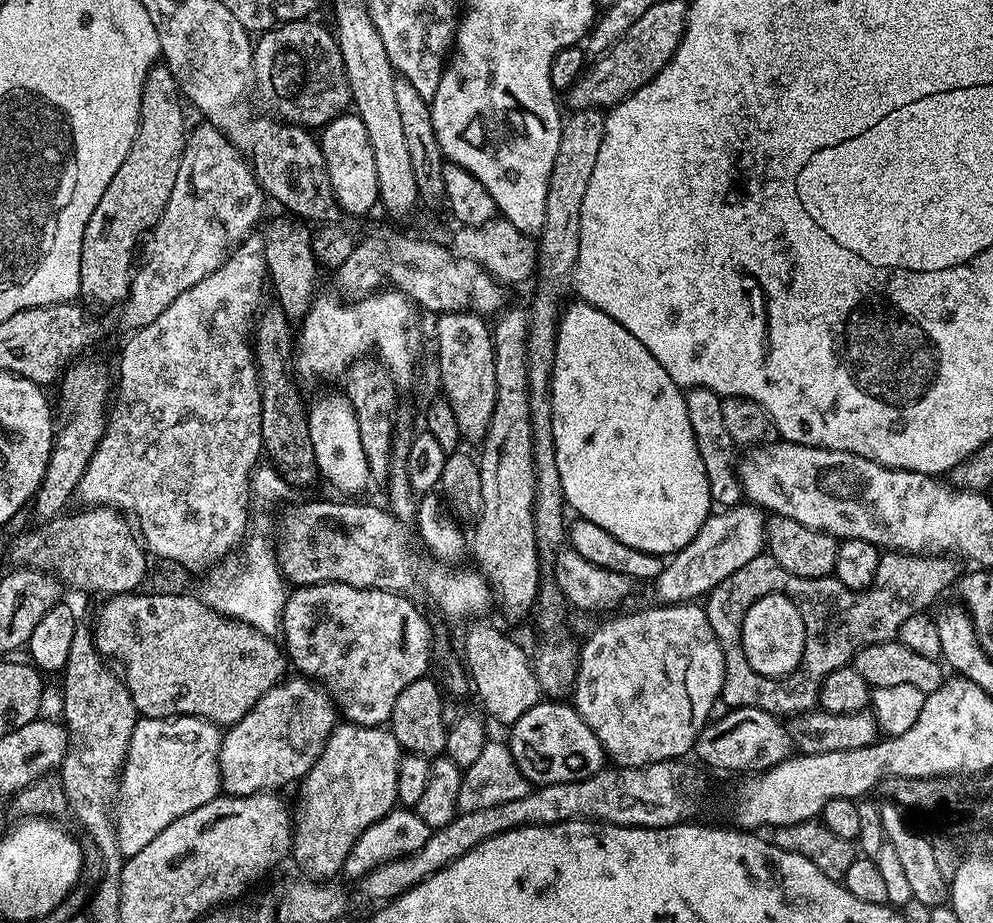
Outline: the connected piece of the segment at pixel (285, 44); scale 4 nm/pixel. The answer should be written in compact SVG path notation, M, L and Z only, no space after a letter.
M316 18L291 20L270 28L255 41L253 50L253 73L256 76L255 87L268 99L275 115L285 124L311 126L323 129L325 124L335 120L349 107L352 92L348 88L346 70L340 53L340 43L336 40L333 29L319 24Z

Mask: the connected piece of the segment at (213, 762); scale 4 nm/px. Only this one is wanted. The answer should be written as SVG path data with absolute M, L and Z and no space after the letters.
M197 716L137 719L124 769L118 777L114 805L118 846L124 857L138 854L138 850L154 842L170 822L221 795L221 739L222 732L217 725Z

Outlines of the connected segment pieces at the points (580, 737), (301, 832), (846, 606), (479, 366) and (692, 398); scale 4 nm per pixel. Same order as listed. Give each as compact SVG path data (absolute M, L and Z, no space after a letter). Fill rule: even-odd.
M548 698L530 706L530 710L510 726L512 733L506 737L514 762L518 762L518 770L522 770L532 786L585 780L606 767L606 753L594 730L586 726L571 703L559 704L556 700L559 699Z
M337 723L322 754L299 781L300 801L294 804L291 855L309 877L331 881L344 871L344 863L362 830L398 804L398 772L402 759L400 743L387 727Z
M885 551L878 562L878 574L871 586L862 592L855 592L845 586L842 581L832 576L822 578L802 578L782 570L778 562L770 555L761 554L750 558L742 570L734 570L730 578L718 582L706 597L703 605L706 618L710 622L710 630L714 630L714 638L718 638L722 658L724 659L724 685L720 691L720 700L725 709L734 708L757 708L766 710L777 718L791 718L793 716L803 716L806 712L811 712L817 707L816 704L822 700L822 689L825 687L827 678L834 674L834 670L847 668L856 659L856 654L871 644L881 644L893 639L899 633L902 622L919 612L928 612L931 604L947 590L955 585L962 575L962 569L956 564L955 559L947 555L925 556L923 554L913 554L911 552ZM772 592L782 592L789 596L798 610L801 611L802 620L805 622L805 652L801 658L796 671L781 679L772 679L756 673L754 667L750 666L748 658L744 653L742 644L742 626L746 612L756 600Z
M471 310L442 313L436 320L436 364L440 367L443 399L458 418L461 437L473 436L483 441L494 414L496 383L494 382L494 342L489 321Z
M689 388L684 401L686 414L690 414L690 430L694 430L694 442L698 442L698 455L702 458L702 466L706 466L706 482L710 482L713 505L721 509L733 508L741 503L744 487L740 485L738 445L726 430L722 415L723 399L709 388Z

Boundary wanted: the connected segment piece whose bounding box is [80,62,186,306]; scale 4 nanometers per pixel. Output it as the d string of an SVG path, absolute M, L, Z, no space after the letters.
M163 62L157 63L146 74L146 82L142 86L142 106L140 121L134 142L130 146L130 154L126 154L126 162L118 166L118 174L110 178L110 186L106 186L106 194L94 206L94 214L90 214L90 222L86 222L86 230L82 234L82 262L80 263L80 296L92 304L119 305L128 297L134 275L132 251L140 240L140 235L147 233L160 221L162 210L166 210L166 202L170 202L170 190L174 190L174 181L178 178L178 166L182 166L182 154L186 139L184 128L185 101L177 87L173 74Z

